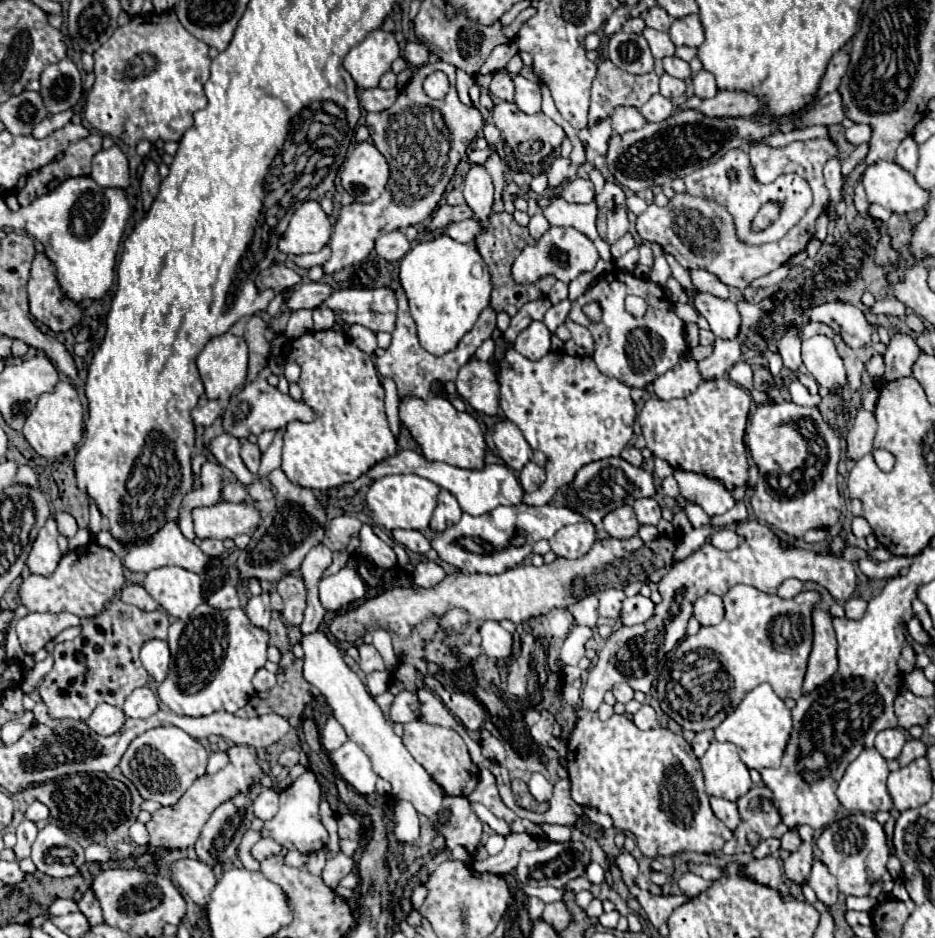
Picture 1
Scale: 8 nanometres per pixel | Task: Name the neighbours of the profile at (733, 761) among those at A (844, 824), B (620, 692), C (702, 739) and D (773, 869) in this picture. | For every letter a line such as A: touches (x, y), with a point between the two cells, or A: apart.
A: apart
B: apart
C: touches (707, 749)
D: apart

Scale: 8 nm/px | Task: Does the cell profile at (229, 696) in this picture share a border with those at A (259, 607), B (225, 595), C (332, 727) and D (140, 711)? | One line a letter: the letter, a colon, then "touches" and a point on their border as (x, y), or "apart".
A: touches (252, 622)
B: touches (220, 608)
C: apart
D: touches (158, 698)

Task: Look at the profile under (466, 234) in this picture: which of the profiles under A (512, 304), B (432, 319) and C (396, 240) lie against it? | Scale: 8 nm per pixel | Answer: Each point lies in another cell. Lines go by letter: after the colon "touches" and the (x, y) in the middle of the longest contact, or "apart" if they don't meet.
A: touches (478, 232)
B: touches (453, 239)
C: apart

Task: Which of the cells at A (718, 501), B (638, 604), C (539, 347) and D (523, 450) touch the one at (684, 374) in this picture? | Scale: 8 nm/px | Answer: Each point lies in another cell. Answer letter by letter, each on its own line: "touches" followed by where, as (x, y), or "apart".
A: apart
B: apart
C: apart
D: apart

